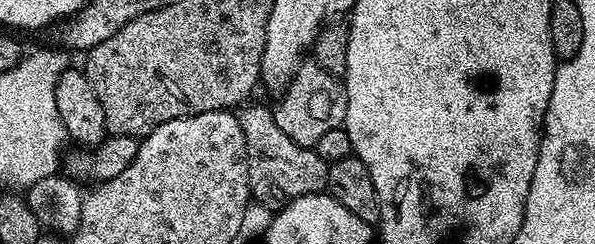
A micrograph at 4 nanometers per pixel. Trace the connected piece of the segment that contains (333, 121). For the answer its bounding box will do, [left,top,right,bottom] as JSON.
[273,61,347,148]

